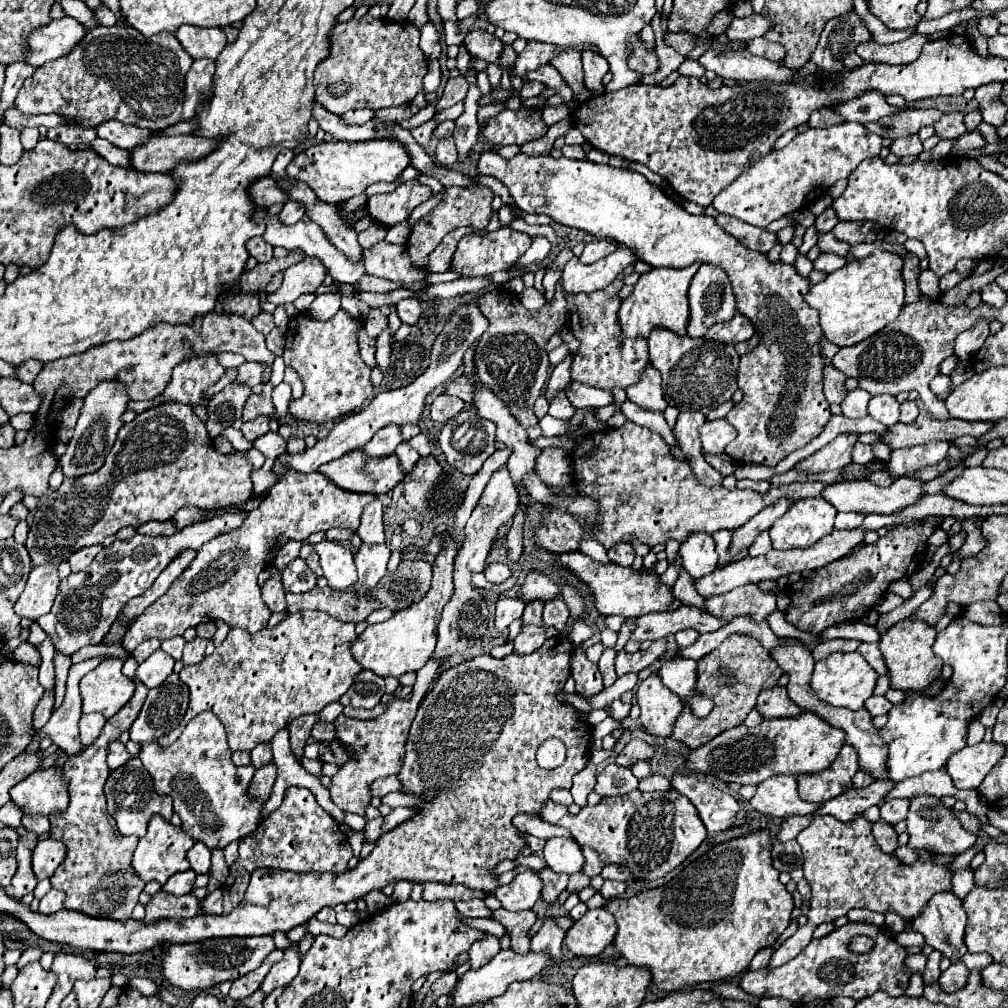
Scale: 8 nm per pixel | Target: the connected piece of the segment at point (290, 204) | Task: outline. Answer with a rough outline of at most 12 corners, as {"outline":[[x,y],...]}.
{"outline":[[301,203],[283,205],[279,217],[285,225],[297,223],[305,215]]}

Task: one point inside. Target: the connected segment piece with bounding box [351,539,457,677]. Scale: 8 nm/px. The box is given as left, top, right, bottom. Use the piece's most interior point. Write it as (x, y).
(404, 643)

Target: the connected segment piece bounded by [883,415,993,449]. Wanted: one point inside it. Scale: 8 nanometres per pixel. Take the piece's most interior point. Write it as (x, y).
(922, 430)

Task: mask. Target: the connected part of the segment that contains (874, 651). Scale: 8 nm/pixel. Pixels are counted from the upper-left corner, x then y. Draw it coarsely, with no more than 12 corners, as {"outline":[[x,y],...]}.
{"outline":[[861,643],[857,653],[879,673],[887,675],[883,655],[875,643]]}

